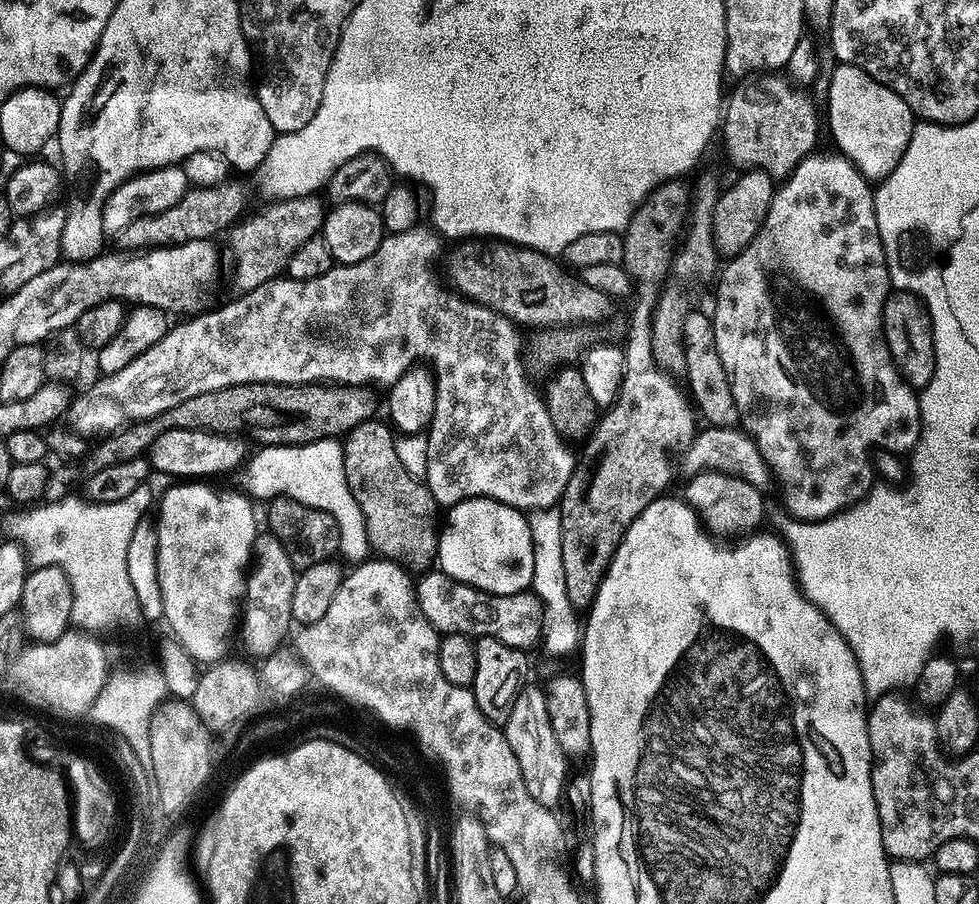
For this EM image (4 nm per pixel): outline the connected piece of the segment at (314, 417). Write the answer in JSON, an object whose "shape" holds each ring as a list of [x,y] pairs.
{"shape":[[[235,384],[210,394],[198,394],[198,398],[186,398],[186,402],[178,402],[178,406],[170,406],[153,420],[134,420],[124,425],[118,431],[97,439],[96,444],[85,451],[82,458],[72,458],[61,468],[53,467],[48,474],[48,481],[44,490],[45,501],[61,500],[73,495],[76,487],[83,485],[89,476],[98,474],[98,470],[106,470],[106,466],[118,466],[122,462],[141,459],[152,447],[155,440],[168,430],[192,430],[215,433],[241,433],[242,428],[252,432],[253,436],[261,440],[261,445],[292,445],[314,443],[316,440],[343,438],[354,426],[373,419],[376,404],[371,396],[358,386],[329,386],[328,384]]]}

